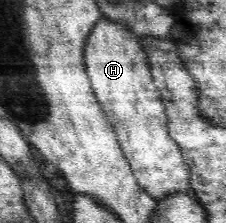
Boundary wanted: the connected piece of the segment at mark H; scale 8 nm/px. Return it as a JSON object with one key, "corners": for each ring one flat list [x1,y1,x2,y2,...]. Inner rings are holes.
{"corners":[[101,17,92,29,90,37,86,40,83,58,92,89,105,116,114,128,117,140,126,161,132,168,136,182,142,186,148,196,156,200,156,203,168,194,176,192,190,194,192,192,190,170,181,154,180,146,170,137,165,107,151,76,149,59,141,41,126,28,124,22,114,22,114,20]]}

